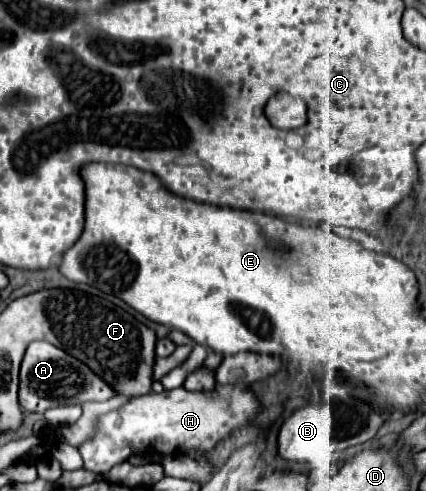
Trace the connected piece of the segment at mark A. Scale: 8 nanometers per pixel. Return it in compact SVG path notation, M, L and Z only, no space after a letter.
M47 341L29 343L23 363L21 363L21 383L19 383L19 403L29 413L43 413L55 405L69 403L87 403L87 401L105 401L113 397L115 391L103 383L89 367L79 363L75 357L67 355L59 347Z

